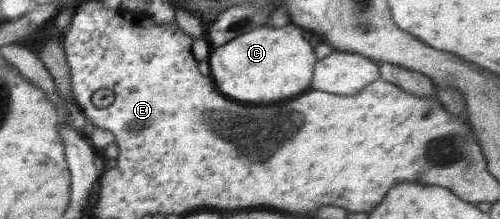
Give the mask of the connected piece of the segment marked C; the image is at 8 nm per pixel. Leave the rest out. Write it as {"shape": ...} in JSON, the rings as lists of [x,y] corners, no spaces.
{"shape":[[[288,23],[282,28],[263,25],[258,29],[253,29],[244,35],[231,39],[223,46],[212,47],[207,59],[210,67],[210,77],[224,95],[228,95],[236,101],[272,103],[272,101],[280,101],[280,99],[292,99],[292,97],[300,95],[302,91],[306,91],[308,87],[311,89],[313,69],[315,63],[319,60],[314,54],[312,41],[310,44],[310,41],[307,41],[302,34],[304,30],[304,28],[292,23]]]}

